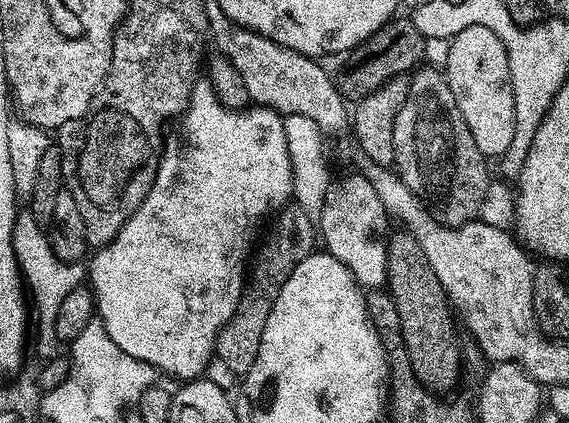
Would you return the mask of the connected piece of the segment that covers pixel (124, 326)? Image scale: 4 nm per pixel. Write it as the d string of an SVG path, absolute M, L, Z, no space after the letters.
M200 78L195 81L193 86L193 92L191 96L187 97L187 111L183 113L182 119L184 119L184 128L182 128L182 135L184 138L184 147L180 150L174 149L173 152L168 152L168 157L164 159L164 168L160 168L158 178L156 180L156 188L151 188L150 194L148 195L148 202L138 206L138 210L134 210L134 214L127 220L122 226L122 230L116 235L112 241L104 245L103 248L99 249L95 253L96 257L92 261L87 261L86 264L86 280L90 285L90 291L92 299L96 301L96 312L98 313L99 323L102 325L104 332L112 339L112 343L116 345L117 349L123 355L133 359L139 360L141 365L149 366L153 364L156 368L161 368L164 372L169 372L172 376L177 376L177 381L187 382L189 380L195 380L205 375L208 367L208 361L213 359L214 349L216 347L216 335L224 329L228 320L235 314L236 307L240 304L241 295L246 287L246 269L249 267L249 256L251 254L251 244L248 243L249 238L252 236L252 228L256 227L256 220L260 220L260 216L268 212L268 209L275 209L275 205L279 204L279 199L283 199L283 196L287 196L288 189L291 188L292 184L288 181L288 164L286 150L286 130L284 129L284 117L279 112L273 110L273 108L262 108L259 106L245 106L239 110L234 108L228 108L225 104L222 104L216 97L216 91L212 89L211 83L207 79Z

